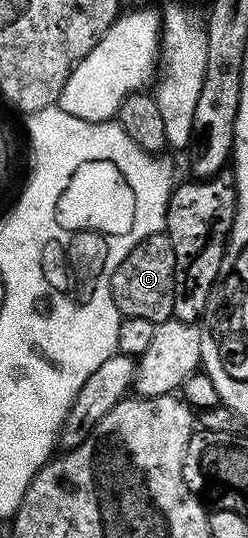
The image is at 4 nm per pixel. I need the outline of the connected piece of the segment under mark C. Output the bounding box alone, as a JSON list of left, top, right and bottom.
[112,231,176,326]

